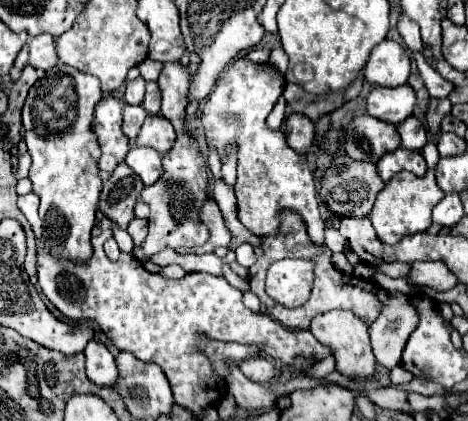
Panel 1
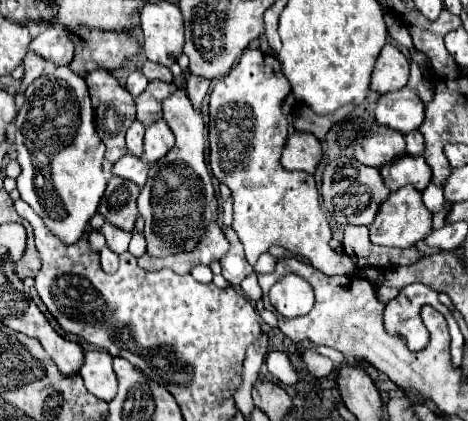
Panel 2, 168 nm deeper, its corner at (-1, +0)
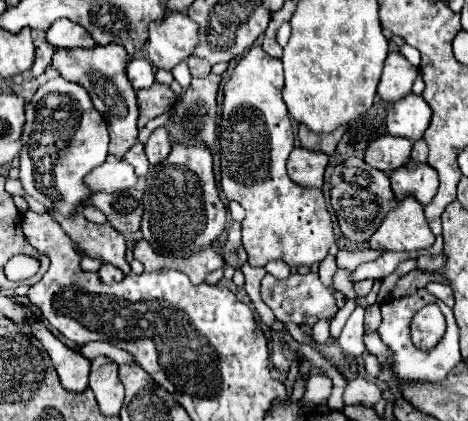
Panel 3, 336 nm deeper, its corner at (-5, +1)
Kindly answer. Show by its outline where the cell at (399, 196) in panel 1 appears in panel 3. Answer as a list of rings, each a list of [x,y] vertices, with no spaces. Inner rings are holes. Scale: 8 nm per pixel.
[[[406,197],[392,209],[376,233],[370,237],[370,247],[386,251],[420,251],[434,243],[434,233],[428,227],[424,207],[416,197]]]

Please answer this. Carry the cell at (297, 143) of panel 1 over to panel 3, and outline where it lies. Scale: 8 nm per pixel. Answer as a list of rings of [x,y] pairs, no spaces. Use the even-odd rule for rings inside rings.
[[[294,147],[288,161],[290,179],[304,187],[322,187],[324,169],[328,165],[328,157],[324,153],[310,153],[310,149]]]

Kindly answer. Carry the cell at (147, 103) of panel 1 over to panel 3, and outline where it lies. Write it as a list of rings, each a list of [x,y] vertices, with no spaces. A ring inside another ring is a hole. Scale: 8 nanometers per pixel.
[[[154,81],[152,87],[138,91],[136,95],[138,95],[138,107],[140,107],[138,129],[142,129],[150,119],[168,111],[170,105],[178,99],[178,95],[170,89],[170,85],[164,85],[158,81]]]

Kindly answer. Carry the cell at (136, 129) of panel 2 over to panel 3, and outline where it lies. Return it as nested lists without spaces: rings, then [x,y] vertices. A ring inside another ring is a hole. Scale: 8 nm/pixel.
[[[142,143],[132,145],[130,151],[124,155],[124,159],[126,159],[130,165],[134,165],[138,177],[144,177],[144,175],[148,173],[148,159],[146,159],[146,155],[144,155],[144,145],[142,145]]]

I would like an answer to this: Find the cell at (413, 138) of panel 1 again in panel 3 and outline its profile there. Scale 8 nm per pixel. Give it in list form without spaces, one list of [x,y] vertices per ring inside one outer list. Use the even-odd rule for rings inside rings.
[[[418,139],[412,147],[412,159],[418,163],[426,163],[426,157],[428,157],[428,145],[424,139]]]

